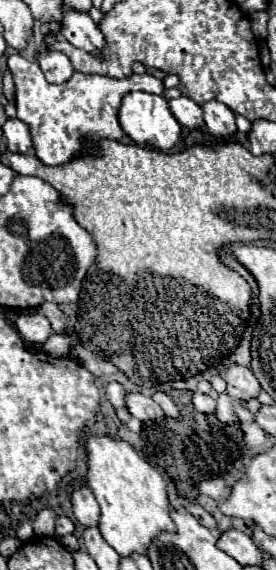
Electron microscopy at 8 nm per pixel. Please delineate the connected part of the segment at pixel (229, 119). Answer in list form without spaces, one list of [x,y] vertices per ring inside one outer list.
[[[206,102],[202,104],[204,110],[204,122],[214,136],[230,136],[236,132],[236,120],[234,112],[228,110],[222,102]]]

